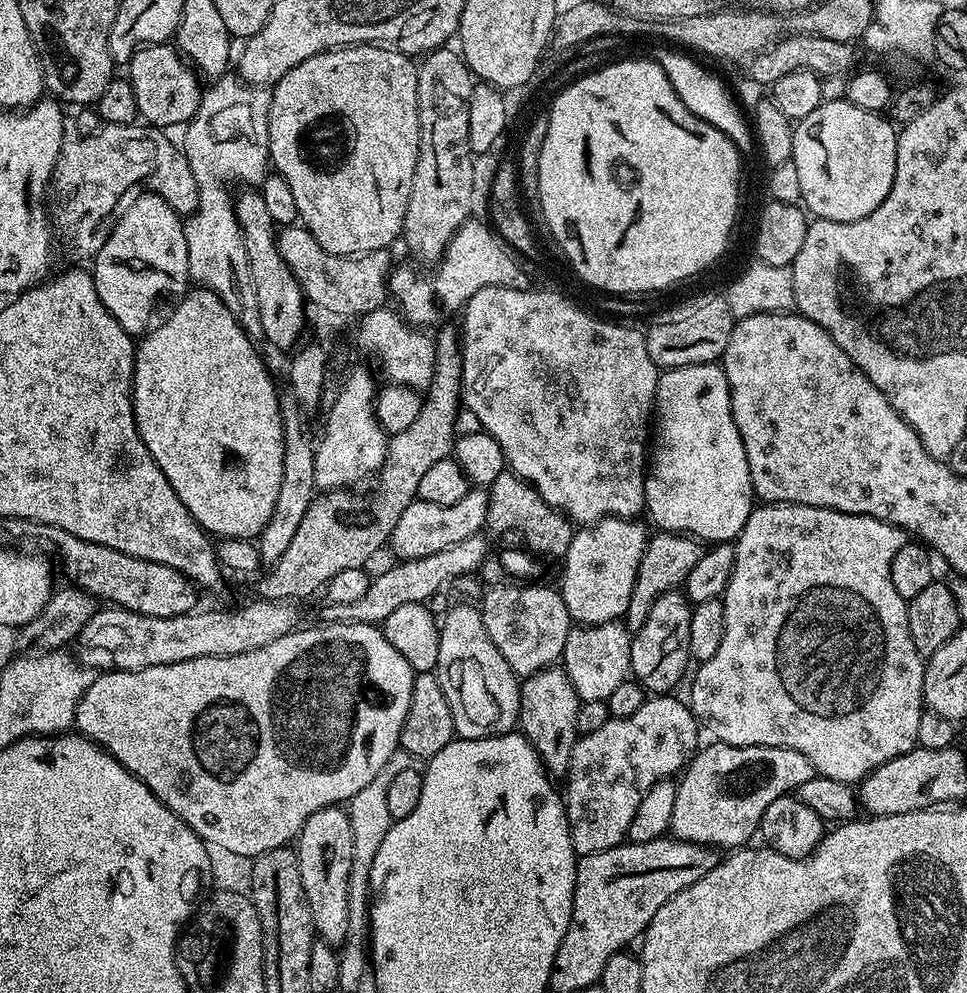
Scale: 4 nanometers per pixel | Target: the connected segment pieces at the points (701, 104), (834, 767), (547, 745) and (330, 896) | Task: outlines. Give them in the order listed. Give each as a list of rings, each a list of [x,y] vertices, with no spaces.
[[[661,45],[652,53],[653,59],[662,66],[663,72],[671,80],[671,85],[674,86],[675,93],[681,98],[683,105],[704,121],[710,122],[716,129],[722,130],[731,139],[738,152],[742,154],[754,152],[756,143],[753,131],[749,123],[747,126],[727,88],[712,73],[686,56],[687,53]]]
[[[768,502],[763,506],[753,507],[746,526],[734,541],[734,568],[722,597],[726,614],[726,634],[722,634],[722,646],[718,646],[714,658],[703,661],[697,667],[700,669],[692,680],[692,715],[712,727],[712,732],[716,735],[713,737],[719,743],[733,744],[739,748],[770,746],[798,750],[816,767],[819,775],[828,776],[831,780],[841,780],[846,785],[863,780],[878,766],[917,747],[918,722],[921,712],[926,708],[925,661],[918,650],[914,650],[914,642],[910,638],[908,601],[902,598],[902,594],[898,594],[898,590],[894,590],[894,582],[890,582],[890,562],[894,562],[894,554],[898,554],[898,550],[902,550],[902,546],[909,543],[909,540],[909,533],[905,529],[876,516],[855,516],[833,508],[805,504]]]
[[[560,666],[544,668],[527,677],[520,685],[519,731],[532,743],[533,750],[540,755],[544,769],[553,777],[567,777],[571,769],[572,747],[578,739],[576,723],[581,703],[570,678]]]
[[[329,806],[310,814],[294,848],[315,931],[334,946],[344,944],[348,932],[348,884],[354,875],[352,858],[355,856],[351,818],[345,809],[343,812],[340,808],[343,807]]]

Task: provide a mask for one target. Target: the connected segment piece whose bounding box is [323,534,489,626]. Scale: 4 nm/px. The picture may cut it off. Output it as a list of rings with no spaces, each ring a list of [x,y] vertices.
[[[477,534],[463,539],[462,542],[454,542],[454,546],[448,546],[446,550],[440,550],[438,554],[432,554],[418,560],[405,560],[397,563],[397,568],[384,572],[380,577],[369,583],[366,594],[349,604],[327,605],[323,619],[328,622],[351,622],[354,624],[383,625],[385,618],[394,614],[398,606],[407,604],[423,604],[431,601],[431,596],[439,588],[447,586],[451,580],[464,576],[470,572],[475,573],[480,563],[488,558],[488,546],[483,535]]]

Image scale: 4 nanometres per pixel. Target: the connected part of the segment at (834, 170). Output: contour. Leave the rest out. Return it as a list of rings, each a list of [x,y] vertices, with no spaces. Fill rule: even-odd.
[[[851,109],[852,116],[844,116],[840,124],[832,128],[832,136],[800,136],[792,137],[792,158],[794,166],[798,166],[798,178],[802,181],[800,199],[803,207],[813,217],[834,222],[854,222],[858,218],[866,218],[890,194],[890,186],[894,182],[896,169],[896,137],[897,125],[892,125],[886,115],[870,109]]]

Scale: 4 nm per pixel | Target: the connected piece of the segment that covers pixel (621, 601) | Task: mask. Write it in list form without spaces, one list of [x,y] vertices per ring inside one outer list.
[[[606,518],[596,525],[583,527],[572,537],[569,549],[562,559],[564,573],[560,576],[558,591],[566,602],[569,621],[580,626],[611,624],[619,621],[630,606],[630,594],[634,594],[634,582],[638,578],[638,562],[648,545],[649,533],[630,518]]]

